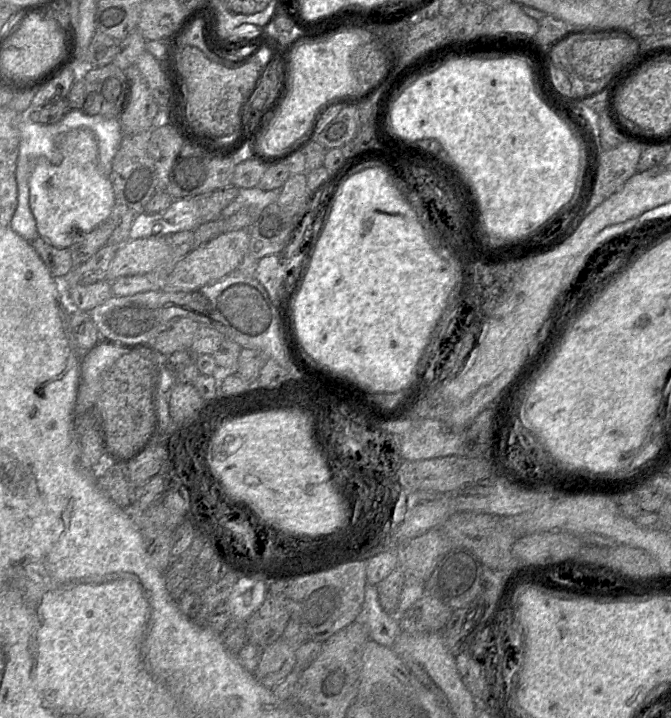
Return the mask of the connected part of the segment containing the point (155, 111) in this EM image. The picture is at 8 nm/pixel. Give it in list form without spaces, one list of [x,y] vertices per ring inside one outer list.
[[[135,64],[124,72],[130,84],[130,97],[126,111],[119,118],[122,131],[124,135],[151,131],[160,120],[160,106]]]

